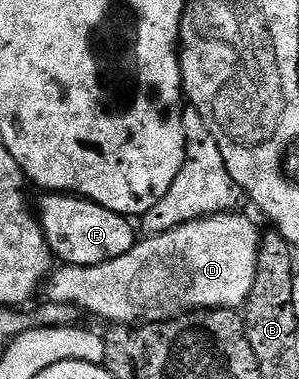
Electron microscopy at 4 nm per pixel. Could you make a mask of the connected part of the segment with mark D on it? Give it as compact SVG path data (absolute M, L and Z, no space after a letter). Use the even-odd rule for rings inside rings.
M239 210L219 212L193 222L185 222L168 232L140 239L121 258L113 258L97 266L68 264L52 271L45 281L46 299L52 304L71 304L80 313L92 312L115 326L142 326L175 320L189 312L205 308L239 310L246 305L257 278L257 258L261 228Z

